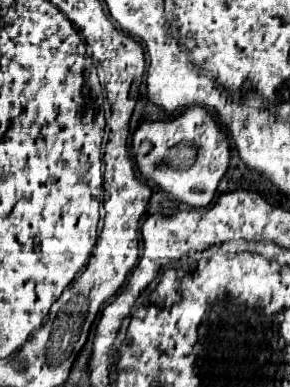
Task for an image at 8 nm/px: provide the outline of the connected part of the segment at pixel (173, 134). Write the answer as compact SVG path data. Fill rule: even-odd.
M201 106L189 108L169 122L143 122L133 132L133 146L149 146L147 154L135 154L135 164L147 182L161 186L171 198L197 208L213 200L217 184L229 166L227 134Z

